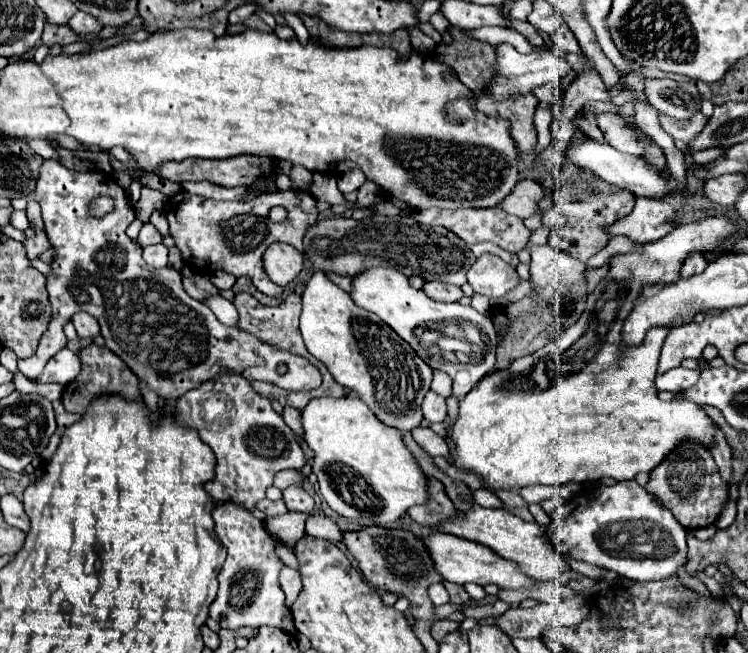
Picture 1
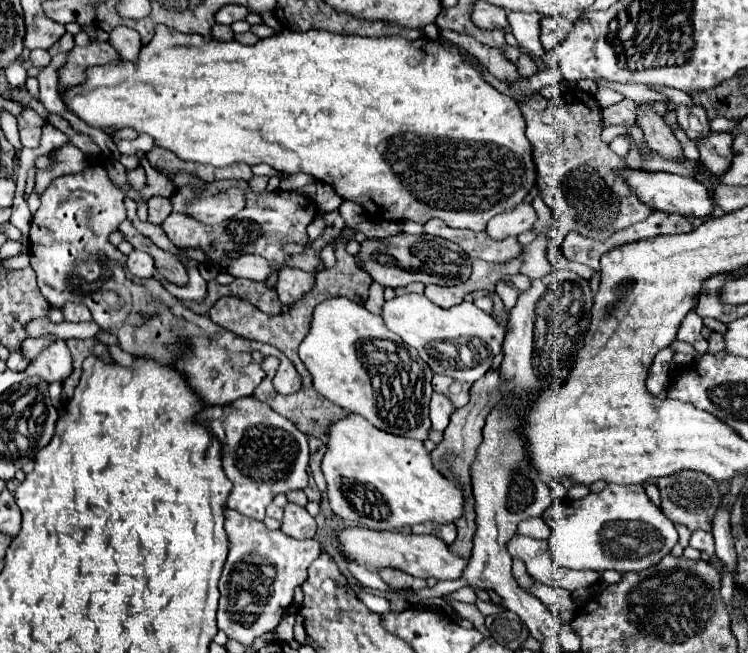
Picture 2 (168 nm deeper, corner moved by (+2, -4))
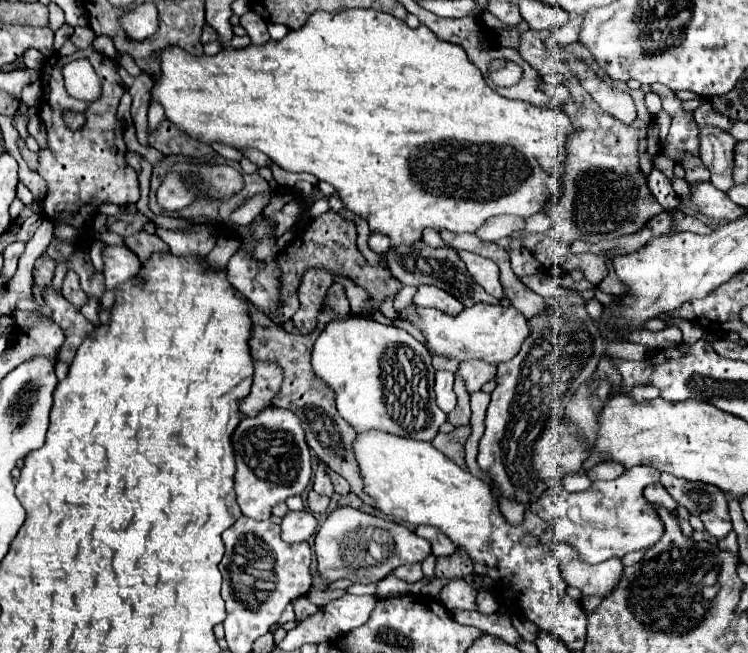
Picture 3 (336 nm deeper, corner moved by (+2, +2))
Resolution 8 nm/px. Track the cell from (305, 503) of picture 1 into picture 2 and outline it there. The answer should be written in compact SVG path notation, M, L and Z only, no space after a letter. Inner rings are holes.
M288 502L284 506L282 532L288 534L288 536L292 536L292 538L298 538L298 540L312 538L314 532L316 532L316 520L306 512L304 506Z

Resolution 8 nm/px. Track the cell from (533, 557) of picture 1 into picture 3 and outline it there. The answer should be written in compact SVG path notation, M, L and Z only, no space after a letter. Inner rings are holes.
M558 544L556 552L562 577L568 586L579 589L584 596L606 598L614 590L614 584L618 584L618 578L622 578L624 566L620 558L590 565L583 562L574 548L566 544Z

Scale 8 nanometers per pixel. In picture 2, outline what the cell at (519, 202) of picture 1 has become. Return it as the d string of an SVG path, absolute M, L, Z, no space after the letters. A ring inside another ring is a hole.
M526 200L520 202L516 208L510 208L498 216L494 216L494 220L488 222L486 232L496 238L502 240L506 236L518 236L526 230L530 230L536 222L536 210L532 204L528 204Z

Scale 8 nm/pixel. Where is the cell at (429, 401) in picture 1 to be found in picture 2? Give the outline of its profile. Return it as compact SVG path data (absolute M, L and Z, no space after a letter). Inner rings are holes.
M434 392L432 400L430 400L430 422L432 422L432 428L440 430L440 432L446 430L452 412L454 412L454 406L450 404L450 400L446 396Z

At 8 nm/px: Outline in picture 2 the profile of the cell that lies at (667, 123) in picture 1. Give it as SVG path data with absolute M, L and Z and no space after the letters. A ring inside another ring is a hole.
M710 132L706 138L696 142L700 150L700 162L714 174L722 174L730 166L732 158L732 134Z

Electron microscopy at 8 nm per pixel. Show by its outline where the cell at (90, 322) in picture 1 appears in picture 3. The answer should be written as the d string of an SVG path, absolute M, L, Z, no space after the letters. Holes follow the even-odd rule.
M66 272L64 284L62 284L62 294L76 308L82 308L86 304L86 300L88 300L88 296L80 288L80 280L78 280L78 274L76 272Z

